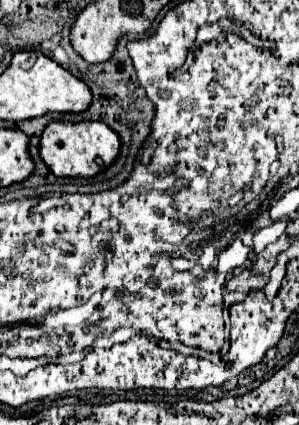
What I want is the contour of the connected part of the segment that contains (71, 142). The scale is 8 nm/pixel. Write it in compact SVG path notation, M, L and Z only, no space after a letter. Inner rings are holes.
M52 121L42 133L40 155L56 177L94 177L116 161L120 147L118 133L102 121Z

